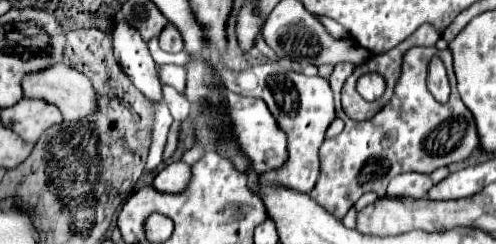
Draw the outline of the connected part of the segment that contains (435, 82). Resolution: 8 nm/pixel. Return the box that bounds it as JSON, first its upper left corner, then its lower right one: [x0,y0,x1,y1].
[428,59,450,103]

